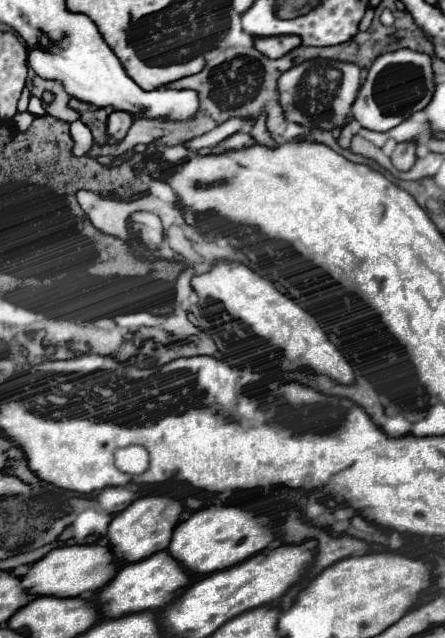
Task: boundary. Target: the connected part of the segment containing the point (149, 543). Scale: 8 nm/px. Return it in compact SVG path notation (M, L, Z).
M149 495L149 497L141 497L133 501L125 511L115 515L107 535L109 535L109 545L115 557L121 559L117 563L135 563L157 551L165 551L171 543L173 529L177 527L183 511L185 511L185 505L175 497Z

